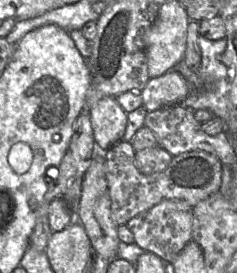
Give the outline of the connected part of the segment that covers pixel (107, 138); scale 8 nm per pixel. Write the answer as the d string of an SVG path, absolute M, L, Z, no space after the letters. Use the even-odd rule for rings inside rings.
M104 96L89 109L98 152L121 141L127 125L127 113L114 97Z

